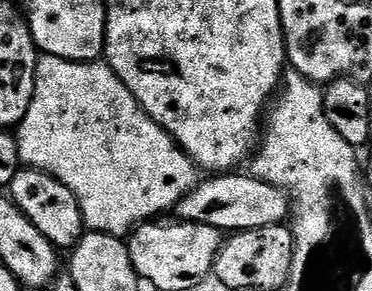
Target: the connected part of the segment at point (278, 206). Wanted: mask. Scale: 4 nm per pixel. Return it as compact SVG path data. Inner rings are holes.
M218 174L213 178L203 179L198 183L195 188L191 192L188 193L185 198L178 203L178 207L176 209L177 219L183 220L184 222L196 222L197 224L203 224L204 226L216 226L219 230L224 234L233 234L235 232L243 232L244 230L256 230L260 226L272 226L273 224L281 224L287 218L286 215L291 215L292 212L292 200L287 193L283 192L282 189L277 188L276 186L272 186L268 182L264 182L263 180L258 180L252 175L243 174L243 176L238 176L239 174Z

